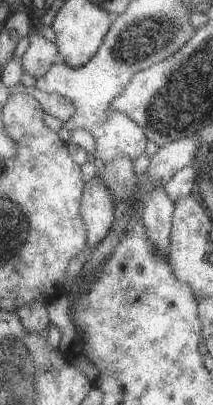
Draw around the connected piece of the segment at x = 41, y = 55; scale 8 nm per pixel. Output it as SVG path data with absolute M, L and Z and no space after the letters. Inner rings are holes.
M32 34L28 38L28 46L22 54L22 70L24 74L30 74L34 80L40 78L52 64L58 62L56 46L48 40L44 40L38 34Z

